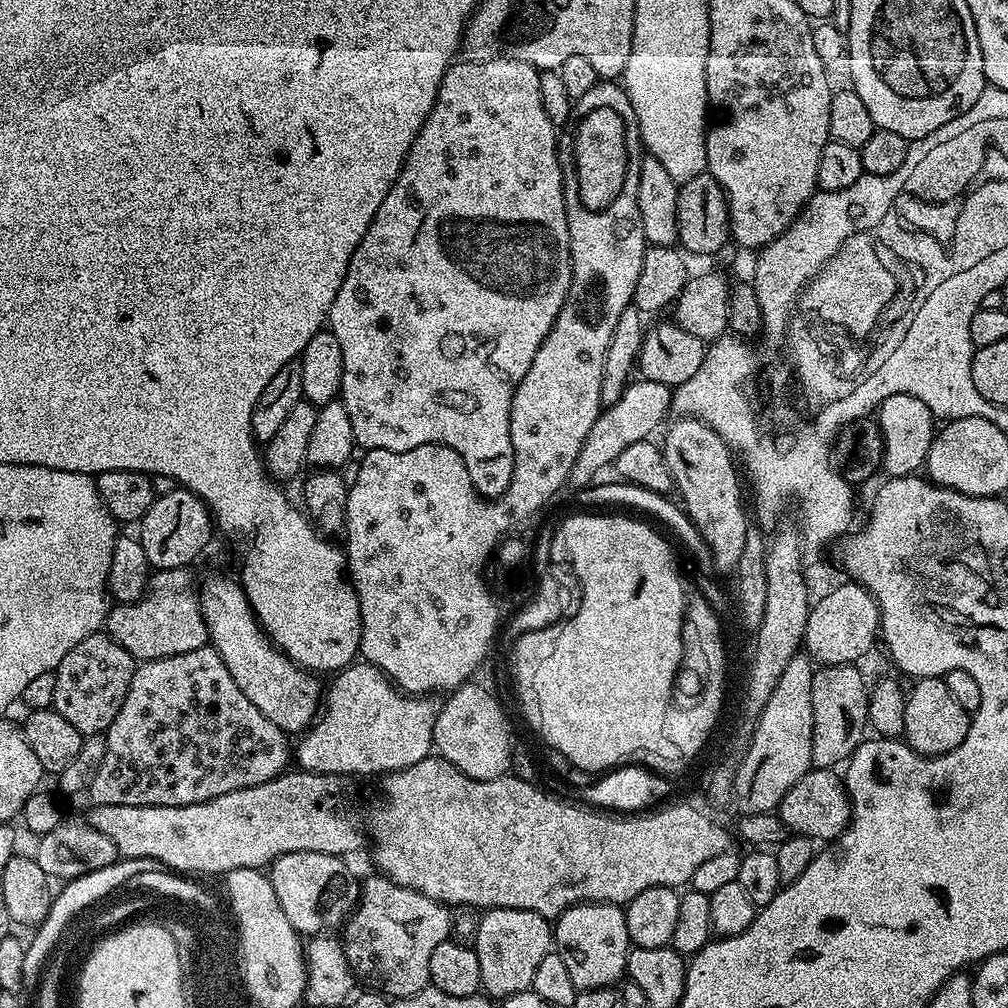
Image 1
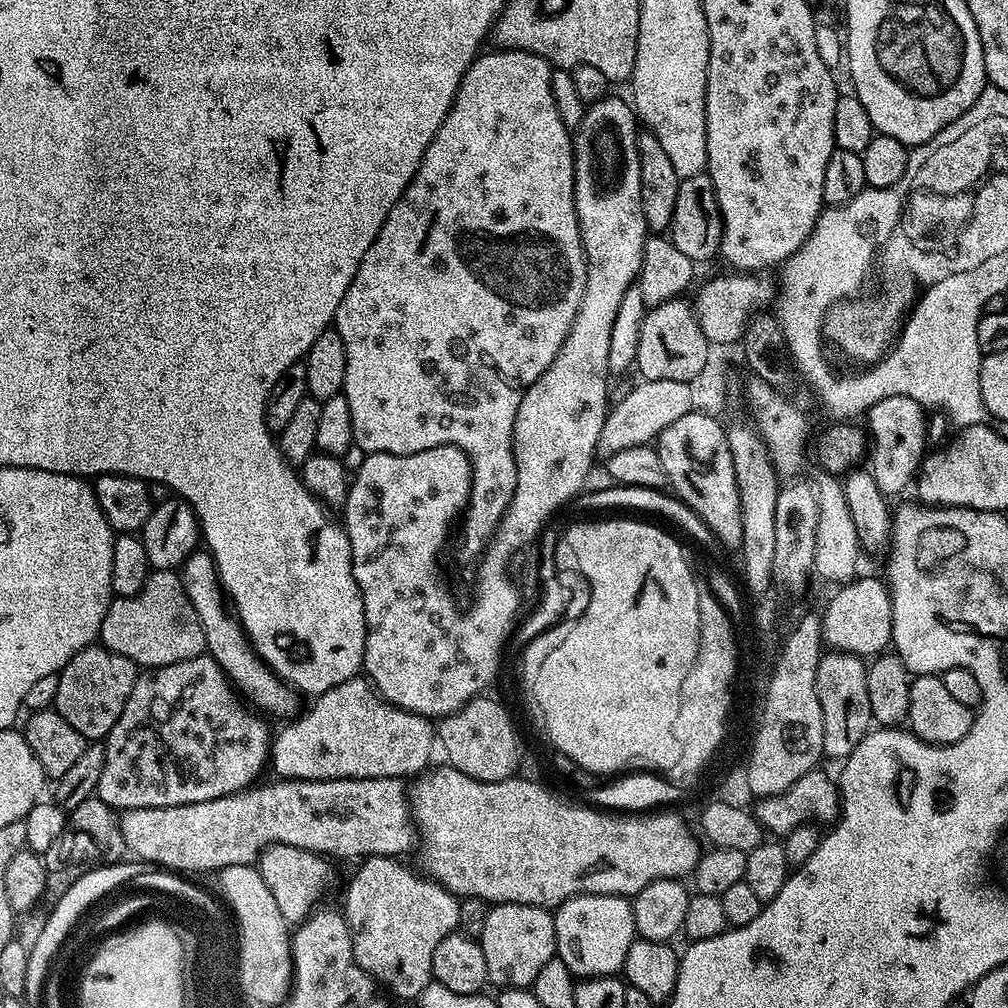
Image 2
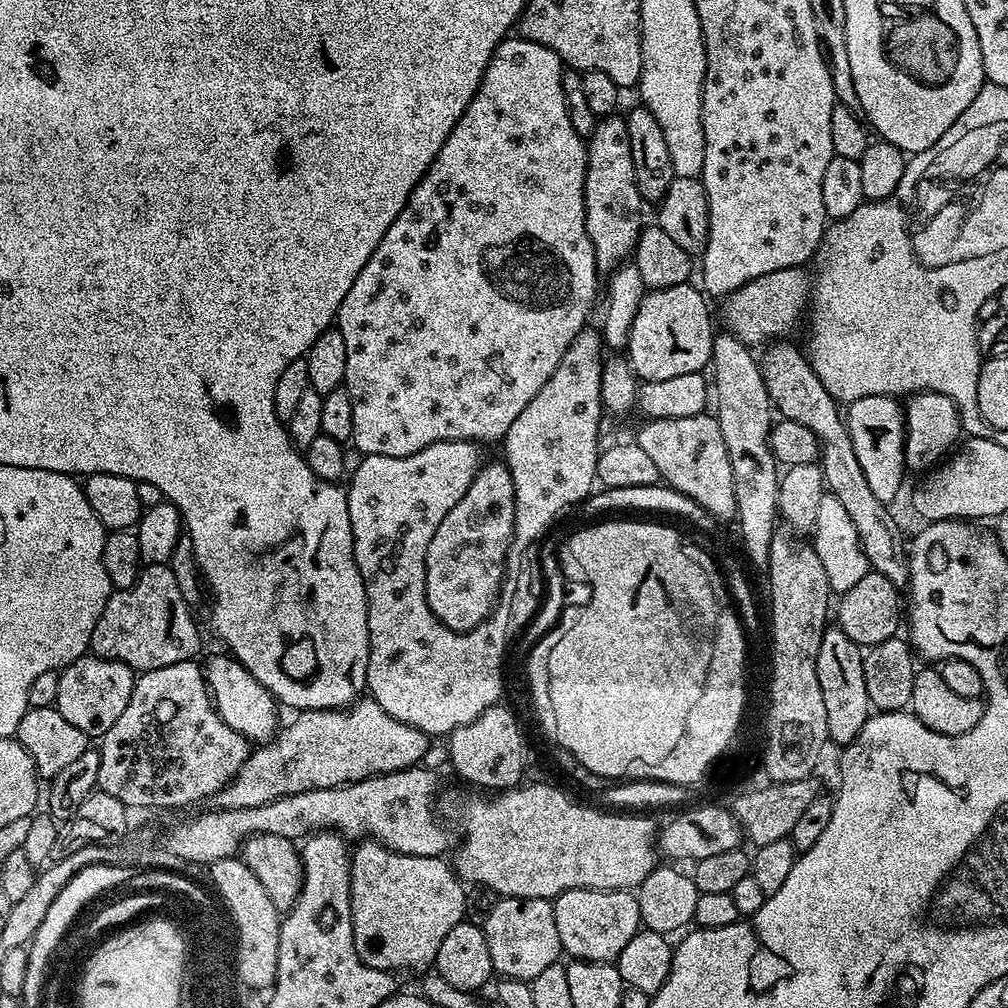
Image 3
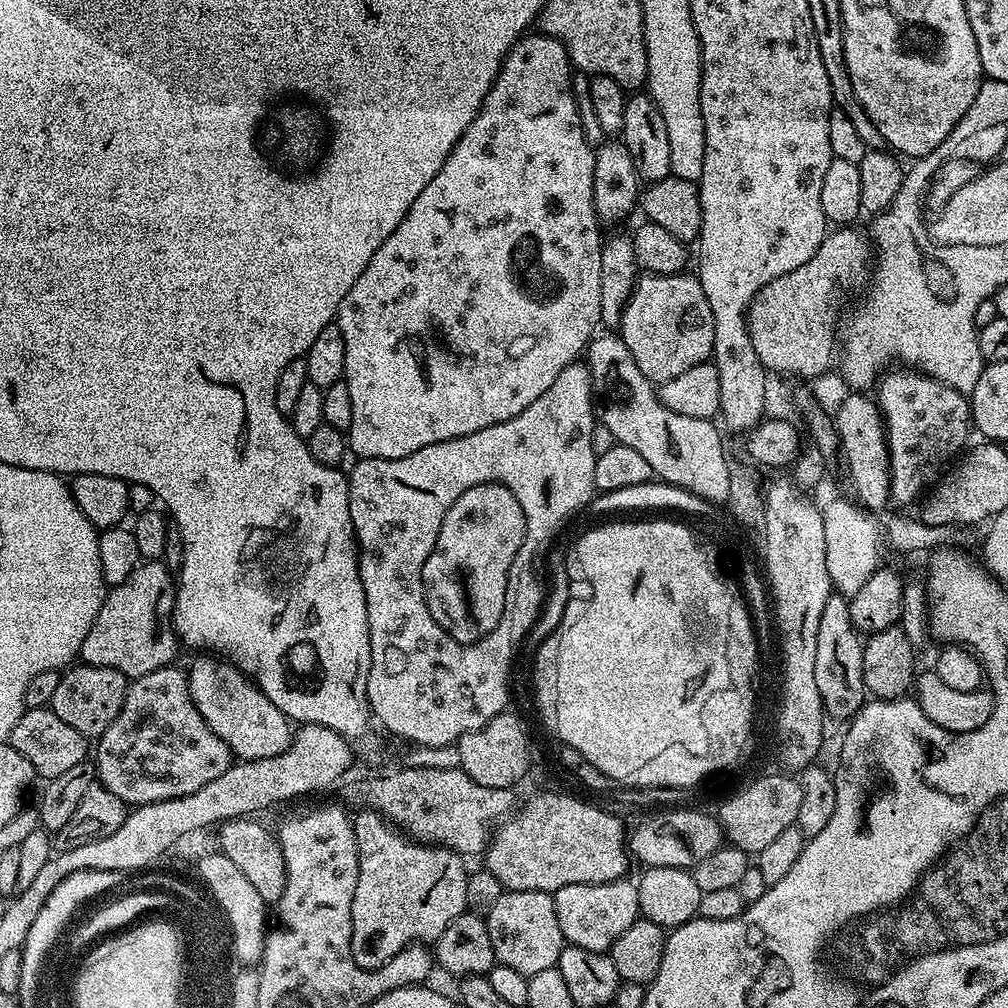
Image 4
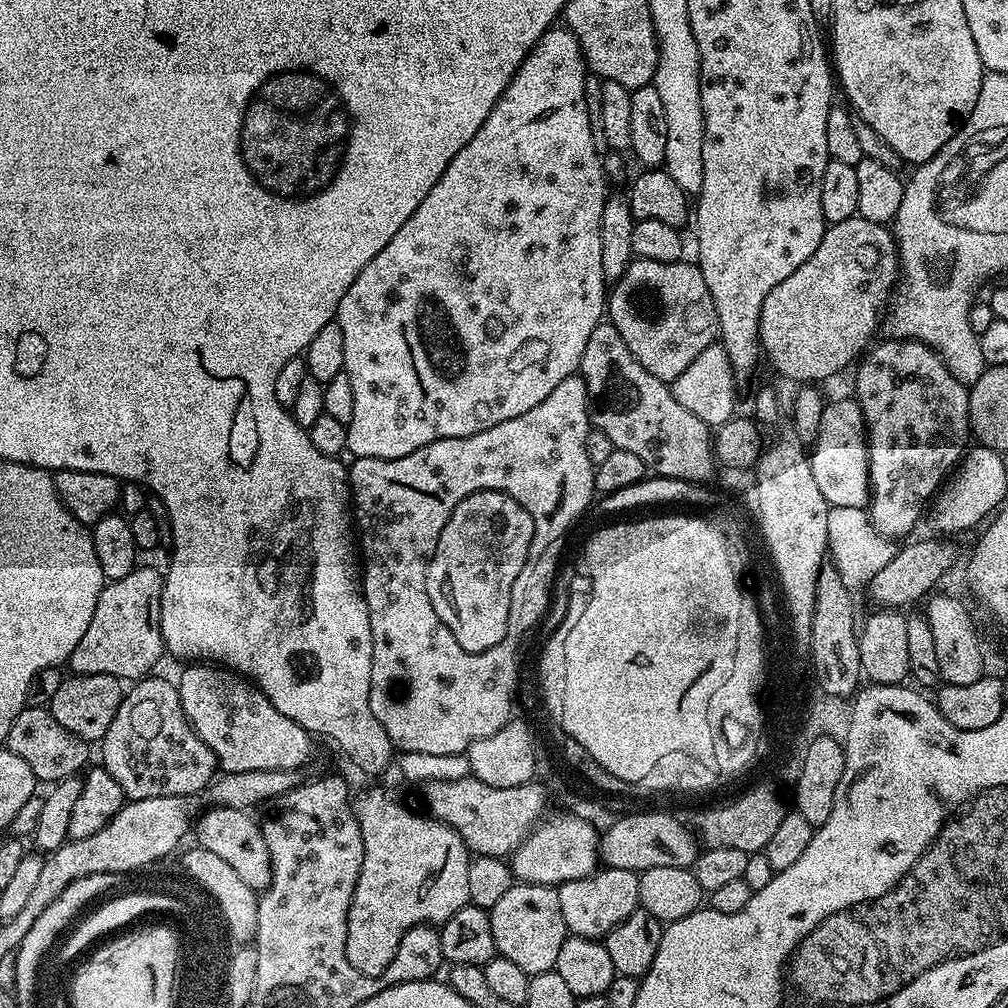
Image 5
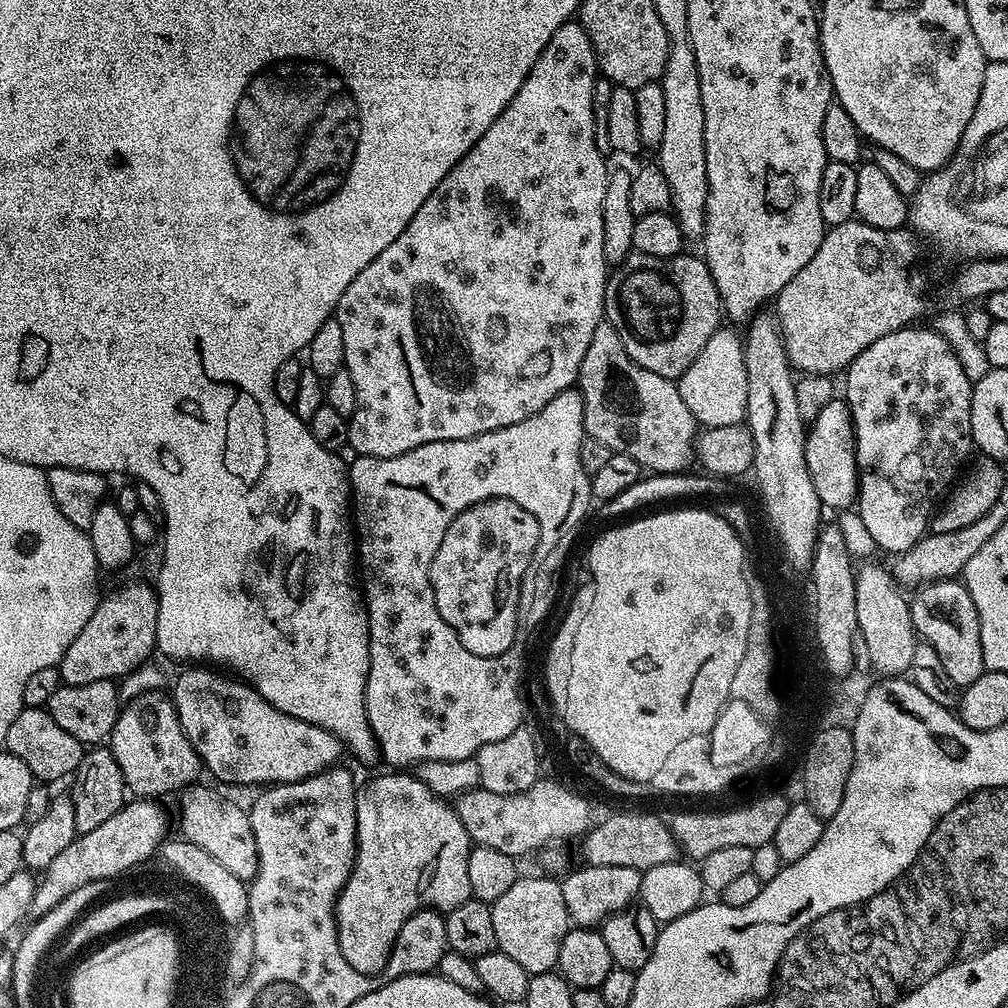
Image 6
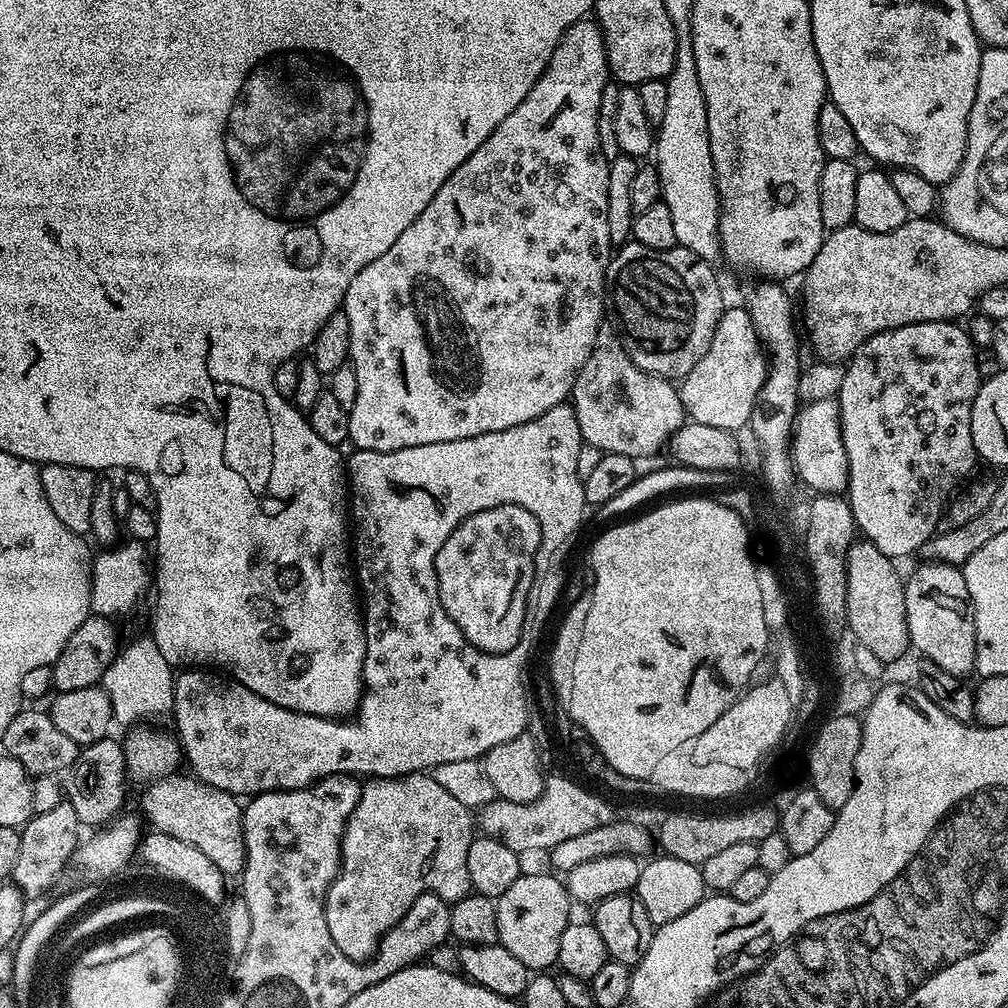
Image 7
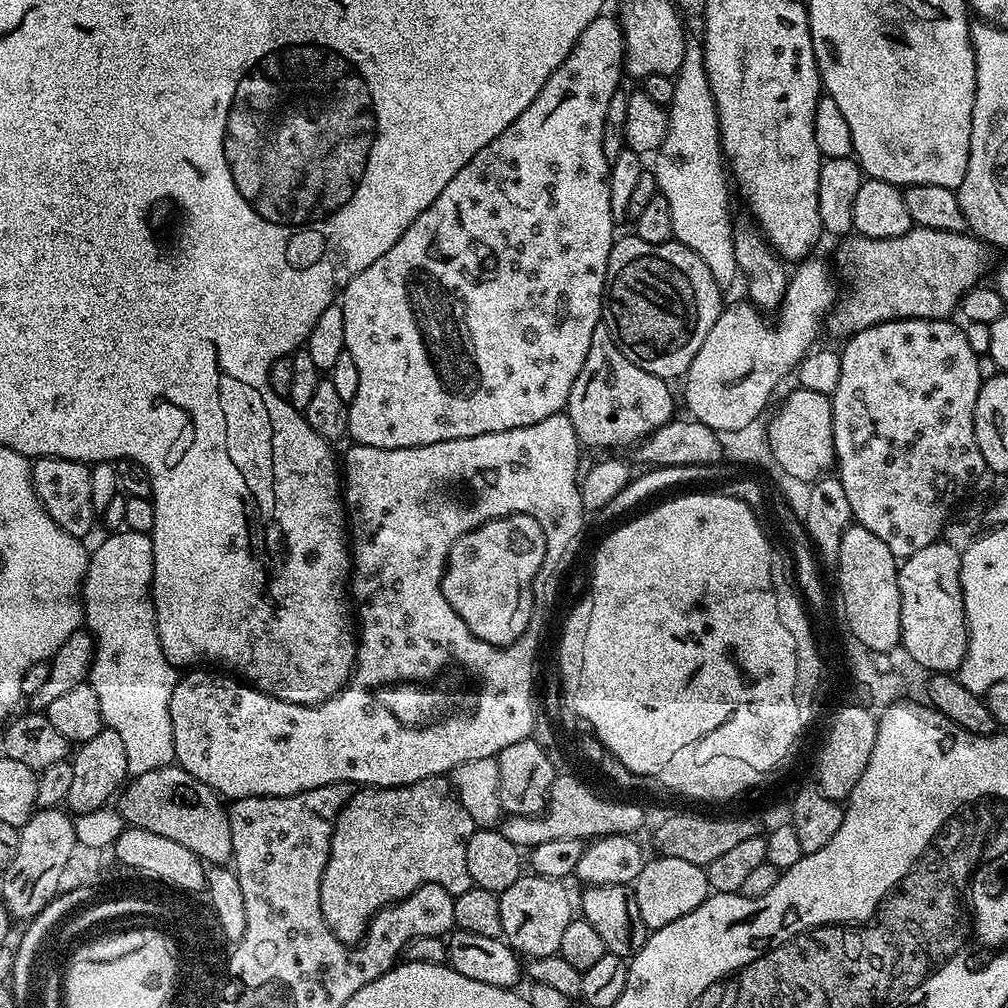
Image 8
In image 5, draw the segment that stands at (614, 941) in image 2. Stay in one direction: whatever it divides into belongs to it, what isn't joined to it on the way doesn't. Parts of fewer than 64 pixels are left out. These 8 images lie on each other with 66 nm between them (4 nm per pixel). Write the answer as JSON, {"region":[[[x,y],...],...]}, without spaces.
{"region":[[[601,867],[586,878],[571,880],[556,888],[558,903],[562,905],[562,918],[569,933],[587,940],[603,941],[630,914],[640,907],[640,878],[630,870]]]}

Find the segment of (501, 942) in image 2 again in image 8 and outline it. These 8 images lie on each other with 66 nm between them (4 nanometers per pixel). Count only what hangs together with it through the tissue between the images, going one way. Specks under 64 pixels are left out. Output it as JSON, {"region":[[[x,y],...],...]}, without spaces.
{"region":[[[521,874],[518,882],[499,893],[503,939],[524,958],[555,956],[562,946],[562,933],[574,918],[574,900],[564,889],[564,880],[551,880],[535,874]]]}

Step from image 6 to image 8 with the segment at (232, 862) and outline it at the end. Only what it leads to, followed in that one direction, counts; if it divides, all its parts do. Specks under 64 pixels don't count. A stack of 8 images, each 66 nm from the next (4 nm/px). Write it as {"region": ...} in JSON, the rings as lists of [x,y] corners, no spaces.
{"region":[[[169,766],[133,776],[119,800],[120,812],[131,827],[145,828],[179,842],[208,866],[224,866],[232,860],[232,830],[225,801],[209,784],[194,778],[184,768]]]}

